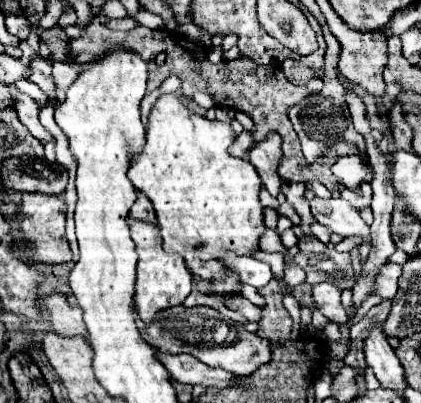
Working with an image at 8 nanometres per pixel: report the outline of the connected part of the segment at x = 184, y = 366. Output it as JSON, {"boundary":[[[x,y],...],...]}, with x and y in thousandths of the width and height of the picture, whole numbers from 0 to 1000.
{"boundary":[[[368,866],[368,886],[387,896],[406,940],[420,950],[449,950],[449,955],[477,955],[477,960],[530,960],[530,955],[549,955],[549,935],[558,935],[553,926],[539,926],[530,916],[501,916],[444,876],[406,881]]]}

